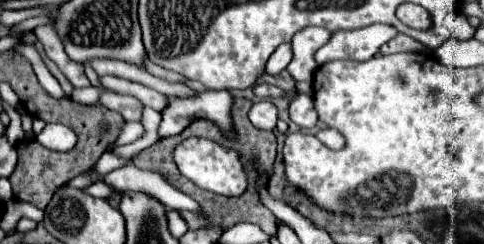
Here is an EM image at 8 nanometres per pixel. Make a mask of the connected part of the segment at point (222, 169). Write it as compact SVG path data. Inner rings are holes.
M191 137L185 139L183 143L177 145L175 149L175 163L179 167L179 171L191 179L197 187L213 191L217 195L227 195L227 197L237 197L245 191L247 187L247 175L239 163L239 155L209 141L209 139L199 139L199 137Z

